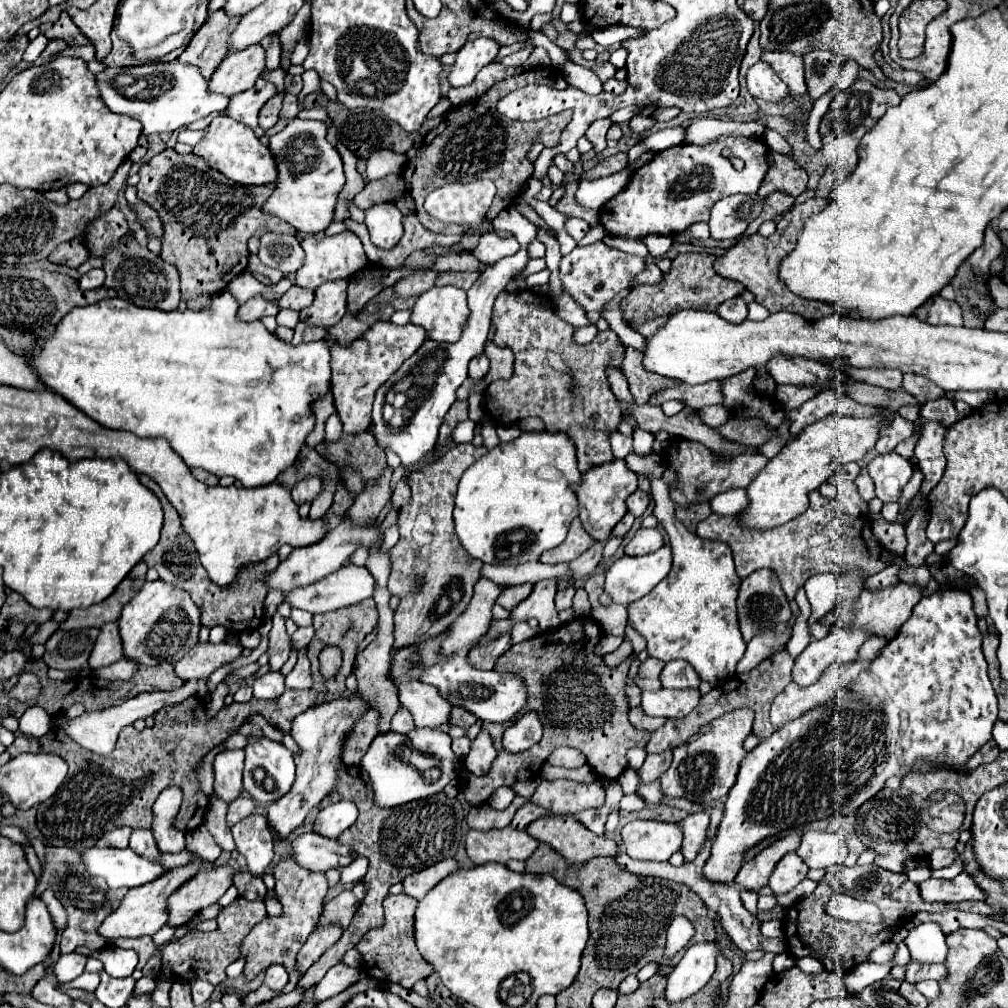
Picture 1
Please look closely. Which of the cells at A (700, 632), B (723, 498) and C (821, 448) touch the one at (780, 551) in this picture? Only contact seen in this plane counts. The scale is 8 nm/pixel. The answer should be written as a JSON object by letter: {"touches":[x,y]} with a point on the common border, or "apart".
{"A":{"touches":[725,545]},"B":{"touches":[724,514]},"C":{"touches":[785,522]}}

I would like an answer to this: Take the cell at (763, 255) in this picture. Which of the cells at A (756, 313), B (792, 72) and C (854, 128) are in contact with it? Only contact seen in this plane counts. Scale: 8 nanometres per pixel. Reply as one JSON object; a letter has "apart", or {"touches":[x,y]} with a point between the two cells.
{"A":{"touches":[763,306]},"B":"apart","C":{"touches":[821,197]}}

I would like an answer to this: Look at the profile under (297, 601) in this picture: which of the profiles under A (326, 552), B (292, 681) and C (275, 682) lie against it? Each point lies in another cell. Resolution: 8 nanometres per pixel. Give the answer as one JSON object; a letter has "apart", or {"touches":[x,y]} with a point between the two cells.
{"A":{"touches":[318,579]},"B":"apart","C":"apart"}

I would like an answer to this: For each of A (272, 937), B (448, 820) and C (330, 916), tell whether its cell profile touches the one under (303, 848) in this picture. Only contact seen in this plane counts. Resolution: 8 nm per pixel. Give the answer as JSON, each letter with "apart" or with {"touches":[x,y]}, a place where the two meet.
{"A":{"touches":[304,867]},"B":{"touches":[348,846]},"C":"apart"}

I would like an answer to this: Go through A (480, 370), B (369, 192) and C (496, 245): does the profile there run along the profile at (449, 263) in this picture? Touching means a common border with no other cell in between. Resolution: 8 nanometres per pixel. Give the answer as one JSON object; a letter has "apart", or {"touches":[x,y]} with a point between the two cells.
{"A":"apart","B":"apart","C":{"touches":[476,258]}}

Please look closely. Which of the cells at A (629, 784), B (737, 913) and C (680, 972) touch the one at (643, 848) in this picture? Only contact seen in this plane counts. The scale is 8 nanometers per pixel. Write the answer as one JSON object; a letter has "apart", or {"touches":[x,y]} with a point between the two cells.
{"A":"apart","B":{"touches":[642,859]},"C":"apart"}

